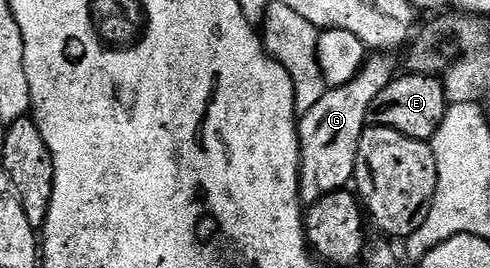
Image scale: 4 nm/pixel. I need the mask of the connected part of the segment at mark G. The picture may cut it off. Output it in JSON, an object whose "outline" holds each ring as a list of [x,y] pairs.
{"outline":[[[352,81],[338,88],[329,88],[311,110],[300,117],[297,133],[301,143],[301,203],[308,206],[319,198],[338,192],[357,175],[359,142],[363,138],[369,118],[368,97],[357,94]]]}

